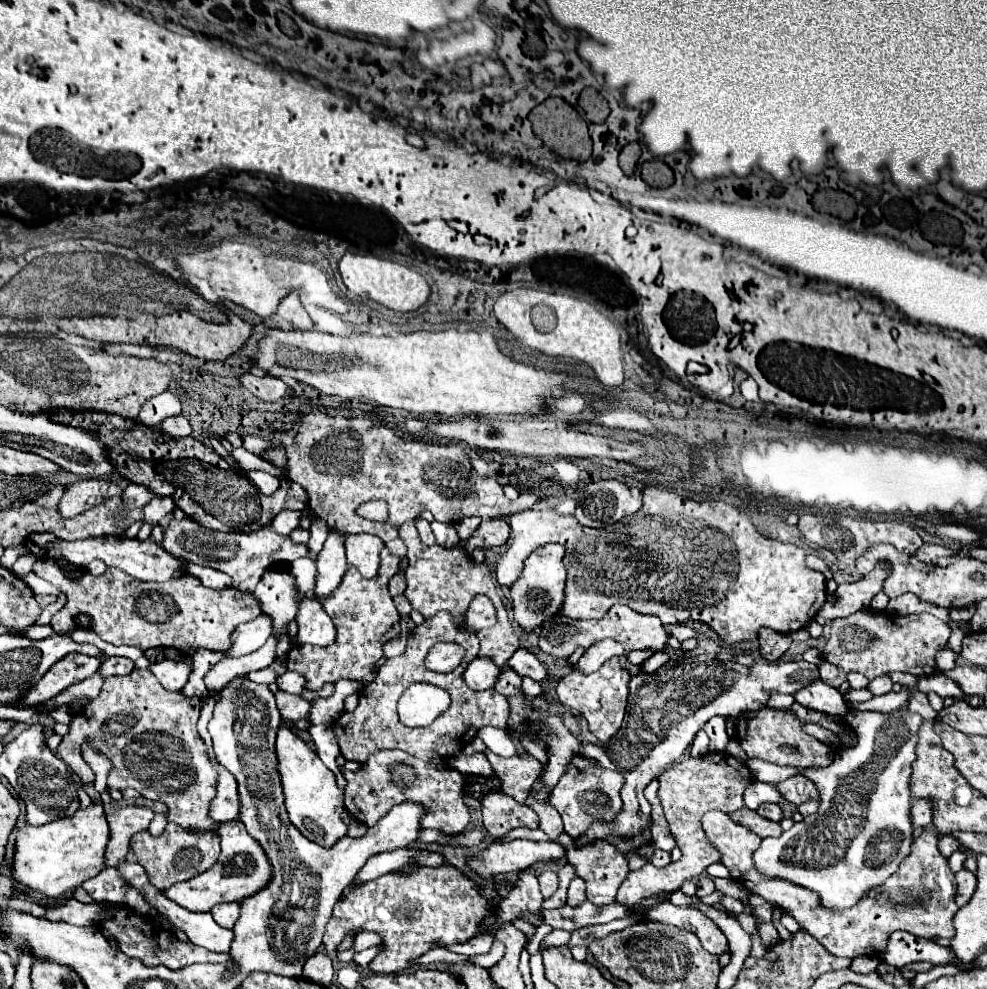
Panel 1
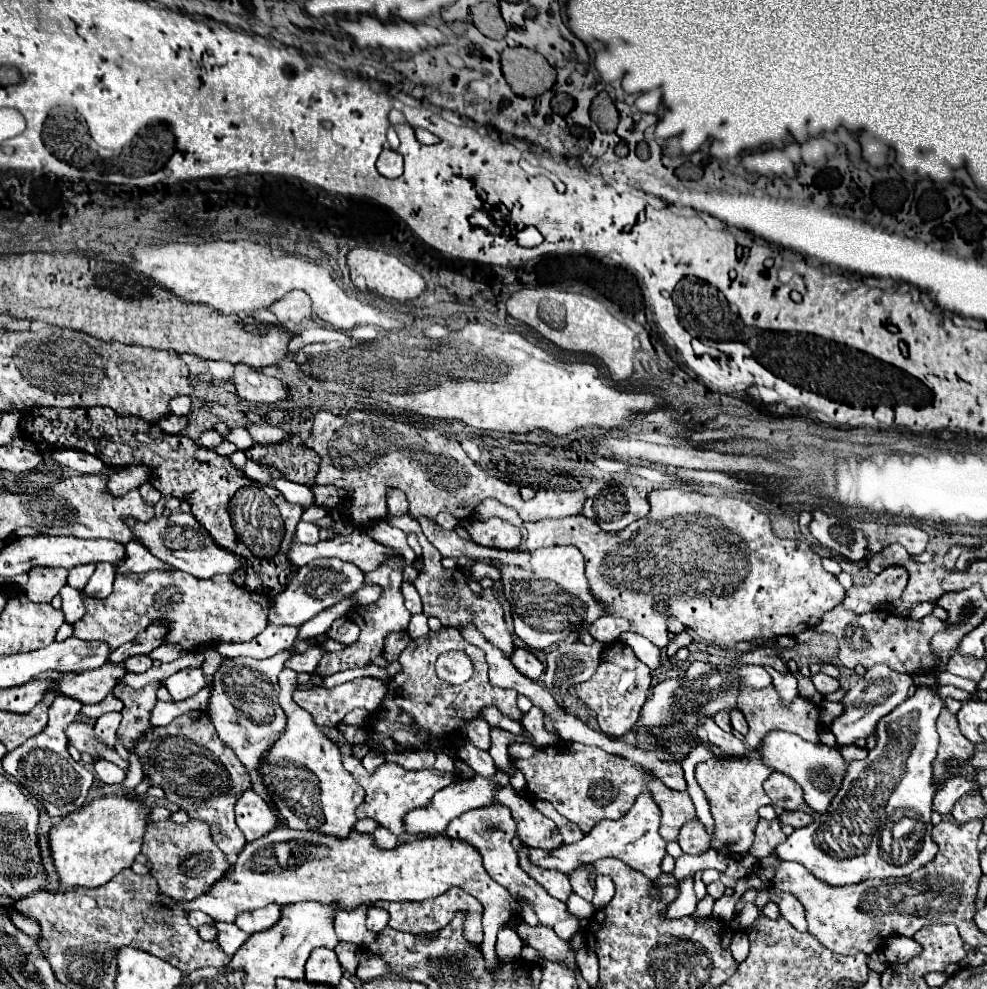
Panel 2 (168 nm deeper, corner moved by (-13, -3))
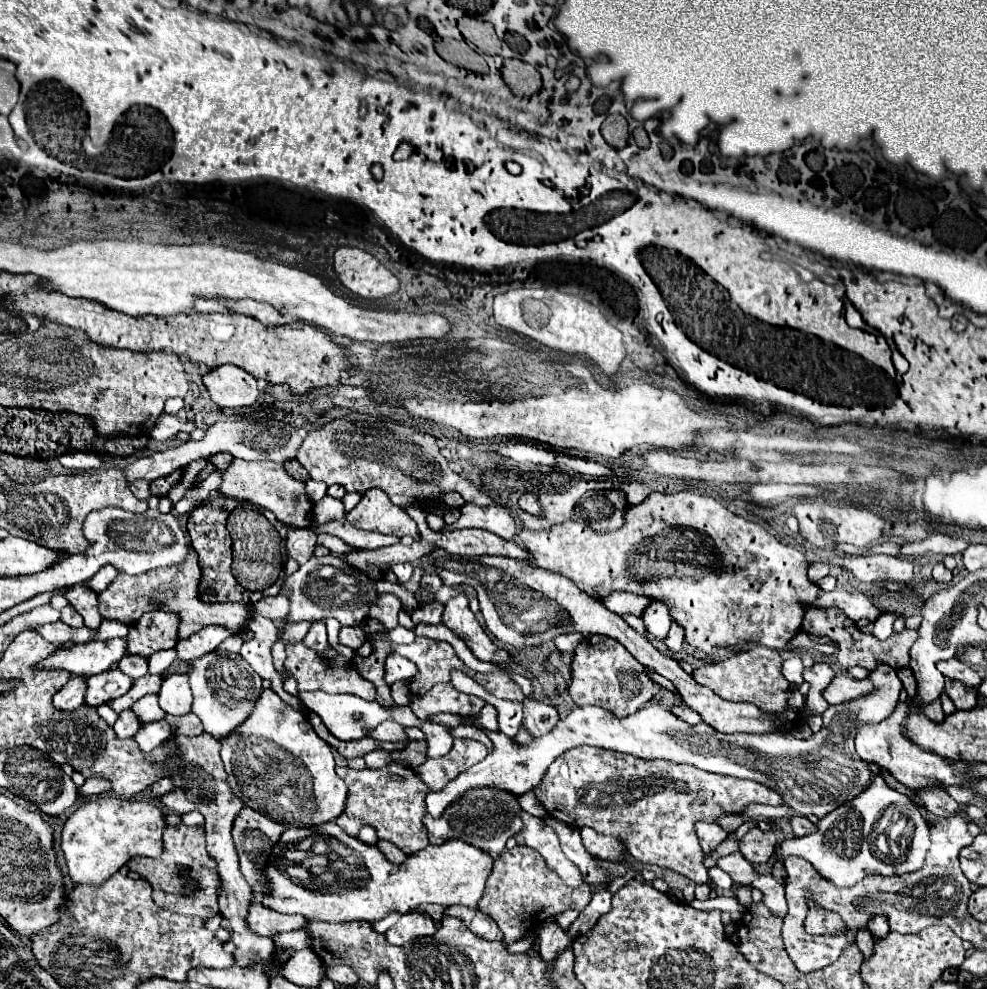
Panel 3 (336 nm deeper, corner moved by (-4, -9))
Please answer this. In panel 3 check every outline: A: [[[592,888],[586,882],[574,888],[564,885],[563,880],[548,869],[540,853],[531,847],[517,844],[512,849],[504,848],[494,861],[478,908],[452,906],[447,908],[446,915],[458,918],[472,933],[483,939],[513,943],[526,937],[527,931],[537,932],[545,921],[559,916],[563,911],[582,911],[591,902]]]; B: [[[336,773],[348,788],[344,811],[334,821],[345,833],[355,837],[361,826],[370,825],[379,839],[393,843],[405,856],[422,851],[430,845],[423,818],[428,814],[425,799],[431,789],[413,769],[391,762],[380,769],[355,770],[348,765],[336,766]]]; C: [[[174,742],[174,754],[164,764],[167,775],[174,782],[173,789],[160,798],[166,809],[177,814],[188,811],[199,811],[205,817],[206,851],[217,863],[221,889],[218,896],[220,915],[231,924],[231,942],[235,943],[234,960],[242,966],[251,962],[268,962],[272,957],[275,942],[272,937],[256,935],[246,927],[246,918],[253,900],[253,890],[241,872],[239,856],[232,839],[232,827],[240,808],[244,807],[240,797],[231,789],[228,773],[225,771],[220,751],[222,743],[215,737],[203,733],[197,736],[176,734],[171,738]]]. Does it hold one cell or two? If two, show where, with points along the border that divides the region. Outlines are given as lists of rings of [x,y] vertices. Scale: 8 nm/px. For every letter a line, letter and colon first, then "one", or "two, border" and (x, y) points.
A: two, border (477, 908), (491, 917), (501, 931), (504, 942)
B: one
C: one

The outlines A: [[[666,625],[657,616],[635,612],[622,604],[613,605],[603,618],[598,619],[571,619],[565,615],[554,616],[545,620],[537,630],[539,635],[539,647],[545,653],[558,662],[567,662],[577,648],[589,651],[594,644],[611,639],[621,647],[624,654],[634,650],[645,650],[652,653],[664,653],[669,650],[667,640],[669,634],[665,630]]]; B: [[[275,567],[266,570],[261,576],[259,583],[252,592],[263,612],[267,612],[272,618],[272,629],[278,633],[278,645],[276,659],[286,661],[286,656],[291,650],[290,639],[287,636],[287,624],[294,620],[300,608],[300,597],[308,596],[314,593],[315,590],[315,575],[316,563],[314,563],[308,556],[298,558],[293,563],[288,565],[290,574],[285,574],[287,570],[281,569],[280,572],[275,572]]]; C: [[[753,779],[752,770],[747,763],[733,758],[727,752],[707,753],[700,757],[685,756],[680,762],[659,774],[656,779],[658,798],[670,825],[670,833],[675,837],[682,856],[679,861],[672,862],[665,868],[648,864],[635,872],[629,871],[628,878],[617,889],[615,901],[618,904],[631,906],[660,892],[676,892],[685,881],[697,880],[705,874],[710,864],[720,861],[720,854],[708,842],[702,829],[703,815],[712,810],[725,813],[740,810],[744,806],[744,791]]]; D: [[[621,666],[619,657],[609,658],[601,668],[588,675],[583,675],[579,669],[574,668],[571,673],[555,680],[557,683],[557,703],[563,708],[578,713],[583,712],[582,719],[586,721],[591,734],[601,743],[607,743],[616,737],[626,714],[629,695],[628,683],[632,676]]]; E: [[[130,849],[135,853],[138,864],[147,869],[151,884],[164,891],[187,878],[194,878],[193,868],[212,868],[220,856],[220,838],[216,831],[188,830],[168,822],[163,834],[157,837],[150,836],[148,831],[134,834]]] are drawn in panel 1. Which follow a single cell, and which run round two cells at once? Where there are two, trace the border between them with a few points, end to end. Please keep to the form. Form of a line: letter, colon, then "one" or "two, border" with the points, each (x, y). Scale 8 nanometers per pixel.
A: one
B: two, border (290, 572), (295, 579), (299, 597)
C: one
D: one
E: one

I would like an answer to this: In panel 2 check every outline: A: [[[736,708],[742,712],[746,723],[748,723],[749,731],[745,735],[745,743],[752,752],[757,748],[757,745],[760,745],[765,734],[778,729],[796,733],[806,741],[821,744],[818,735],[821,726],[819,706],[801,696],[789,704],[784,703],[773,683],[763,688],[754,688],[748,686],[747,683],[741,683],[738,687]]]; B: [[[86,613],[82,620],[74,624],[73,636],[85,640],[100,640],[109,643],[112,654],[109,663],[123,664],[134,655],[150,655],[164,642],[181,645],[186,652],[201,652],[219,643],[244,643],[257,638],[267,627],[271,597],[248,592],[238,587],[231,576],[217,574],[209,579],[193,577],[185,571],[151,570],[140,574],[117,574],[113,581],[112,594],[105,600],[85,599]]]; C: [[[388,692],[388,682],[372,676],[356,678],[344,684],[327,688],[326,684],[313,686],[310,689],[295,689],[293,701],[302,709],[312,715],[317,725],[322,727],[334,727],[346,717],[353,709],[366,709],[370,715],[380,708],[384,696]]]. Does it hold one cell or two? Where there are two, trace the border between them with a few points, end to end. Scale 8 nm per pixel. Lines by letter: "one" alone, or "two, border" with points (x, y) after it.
A: one
B: two, border (167, 641), (168, 621), (162, 617), (153, 620), (133, 640), (121, 644), (112, 650)
C: one

